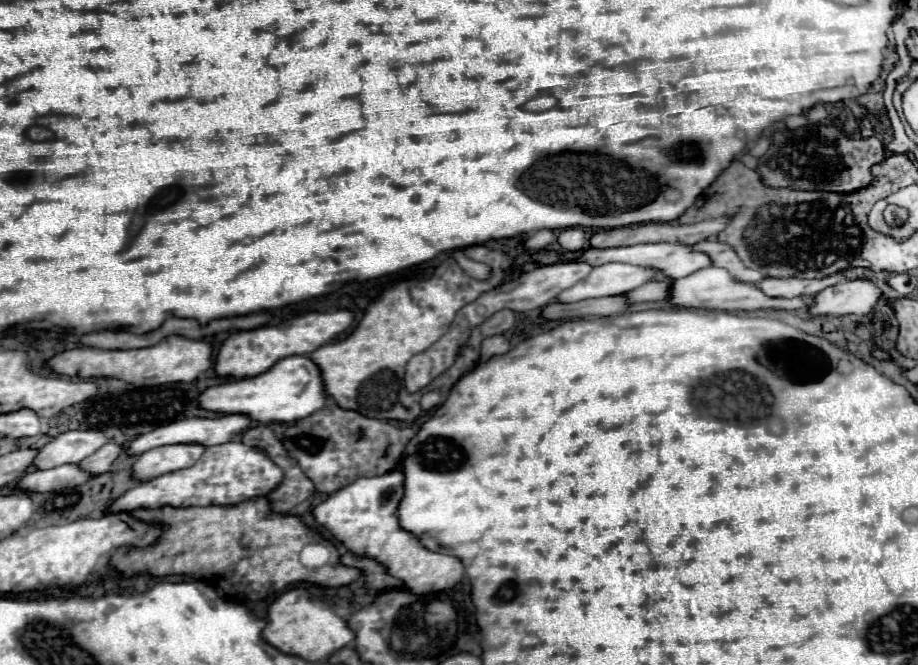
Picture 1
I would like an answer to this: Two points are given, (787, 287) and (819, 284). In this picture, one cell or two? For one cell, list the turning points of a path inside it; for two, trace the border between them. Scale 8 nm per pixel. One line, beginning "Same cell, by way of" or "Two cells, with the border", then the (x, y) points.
Same cell, by way of (812, 283)

